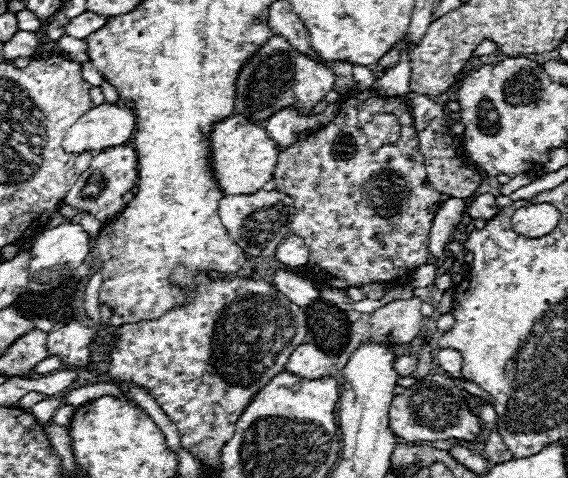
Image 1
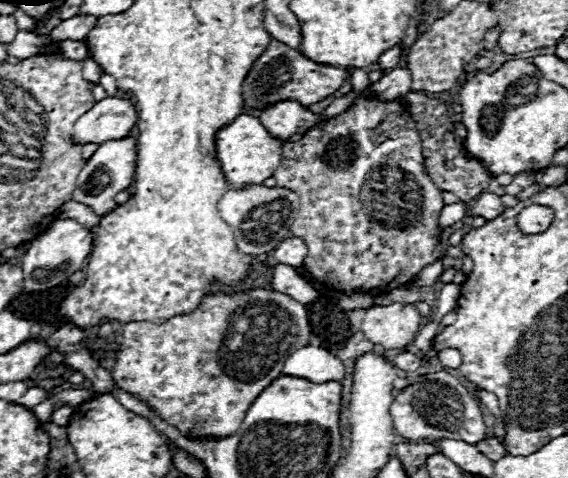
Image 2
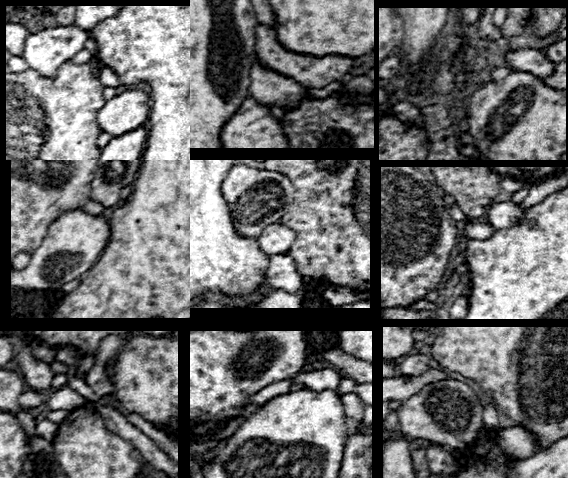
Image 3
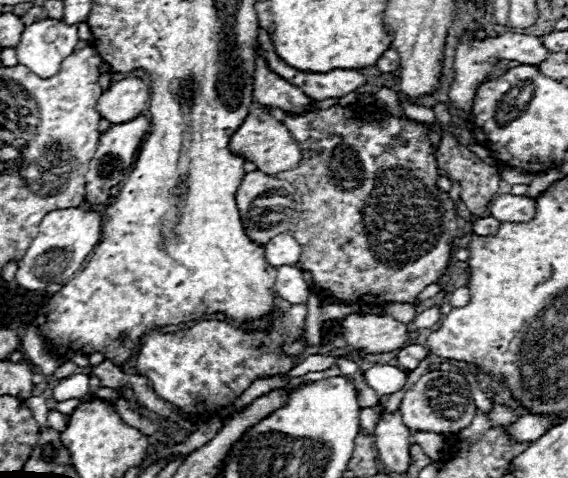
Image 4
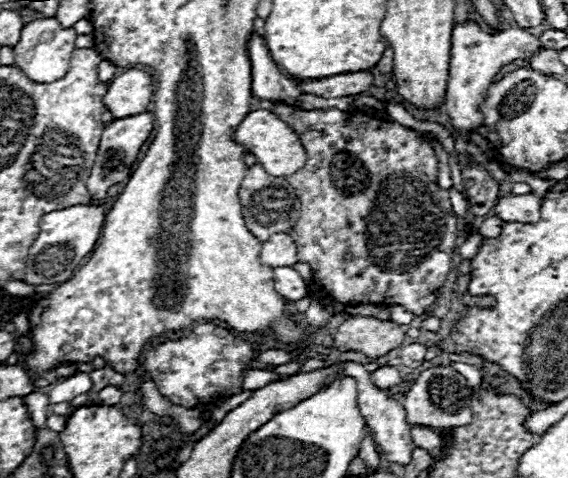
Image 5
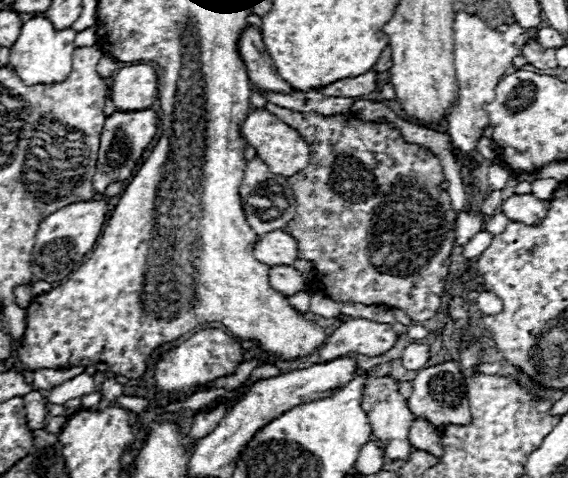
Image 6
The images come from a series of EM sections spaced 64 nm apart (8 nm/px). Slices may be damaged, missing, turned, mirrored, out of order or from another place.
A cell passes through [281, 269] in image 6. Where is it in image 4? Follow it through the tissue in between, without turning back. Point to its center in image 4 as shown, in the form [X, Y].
[290, 285]

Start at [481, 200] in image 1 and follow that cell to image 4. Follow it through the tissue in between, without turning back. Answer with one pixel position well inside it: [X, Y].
[506, 208]

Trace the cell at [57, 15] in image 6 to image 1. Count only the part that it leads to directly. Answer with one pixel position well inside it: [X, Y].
[111, 1]

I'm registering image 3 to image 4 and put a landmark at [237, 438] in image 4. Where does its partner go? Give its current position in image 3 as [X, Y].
[230, 450]

